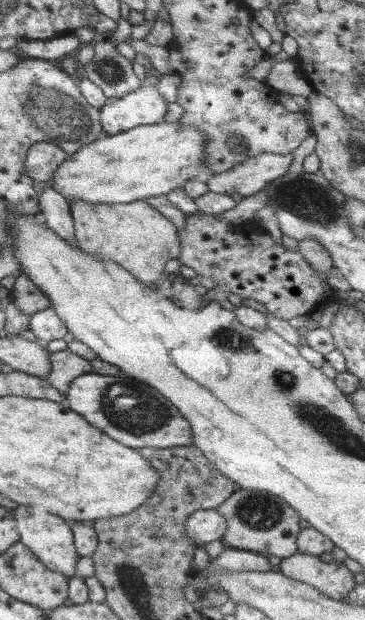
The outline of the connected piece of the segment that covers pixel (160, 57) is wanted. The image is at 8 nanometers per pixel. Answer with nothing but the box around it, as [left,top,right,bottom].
[126,35,186,75]

